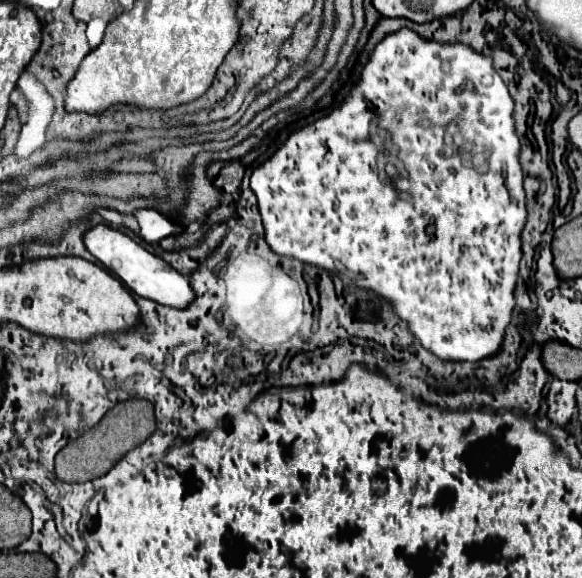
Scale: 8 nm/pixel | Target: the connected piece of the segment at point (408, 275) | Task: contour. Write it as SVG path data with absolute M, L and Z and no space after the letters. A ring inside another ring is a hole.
M403 27L403 29L395 31L395 33L389 33L383 41L379 41L379 43L375 45L375 49L371 51L369 60L365 64L356 85L355 91L361 95L361 101L359 101L357 105L341 105L341 107L337 107L335 111L331 111L327 117L315 121L313 125L307 125L307 127L303 127L303 129L293 131L293 133L287 137L287 141L285 141L285 143L265 161L265 163L261 163L261 165L257 165L257 167L253 169L253 175L251 175L251 189L253 189L253 193L257 195L257 205L259 205L259 213L261 213L261 217L263 217L263 227L265 227L265 241L267 241L267 245L271 247L273 253L277 253L277 255L281 255L281 257L293 257L293 259L299 259L301 263L315 265L315 267L325 269L325 271L329 271L329 273L341 275L347 287L354 285L355 287L359 287L359 289L369 289L369 291L373 291L379 299L385 299L385 301L391 305L393 313L395 313L401 321L407 323L411 335L413 335L415 339L419 339L419 343L421 343L427 351L431 351L437 359L441 359L441 361L451 361L451 363L455 363L455 361L469 361L469 363L475 363L475 361L493 357L493 355L499 351L501 343L503 343L505 329L507 329L507 325L511 323L511 315L513 315L513 309L515 309L515 285L517 285L517 277L519 277L519 261L521 261L521 255L523 255L523 253L521 253L521 233L523 233L525 223L527 223L527 217L529 217L529 213L527 213L525 189L523 189L523 171L521 171L521 163L519 163L521 143L519 143L519 135L517 135L515 121L513 121L513 107L515 107L515 103L513 103L513 97L511 97L509 91L507 91L505 81L503 81L503 79L499 77L499 73L493 69L493 59L491 59L491 57L485 57L485 55L481 55L481 53L477 53L473 47L463 45L463 43L437 43L437 41L429 41L429 39L421 37L419 33L415 33L415 31ZM375 113L381 113L381 117L379 117L379 127L387 129L391 135L397 135L397 139L391 139L393 145L397 145L397 149L399 149L399 151L397 151L397 159L411 167L411 169L409 169L409 179L401 179L401 181L405 181L405 183L407 183L407 181L411 181L411 183L413 183L413 181L429 181L427 185L423 183L423 189L419 189L419 185L411 185L411 191L407 191L407 185L405 185L405 189L401 189L401 195L399 195L399 191L389 183L389 175L393 173L393 169L387 171L387 167L385 167L383 161L381 161L379 147L375 147L375 143L367 141L367 137L371 135L371 133L369 133L369 127L371 127L371 121L373 121Z

